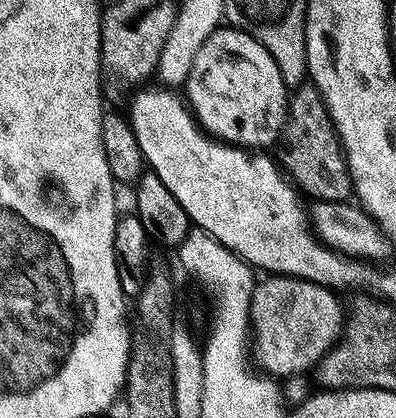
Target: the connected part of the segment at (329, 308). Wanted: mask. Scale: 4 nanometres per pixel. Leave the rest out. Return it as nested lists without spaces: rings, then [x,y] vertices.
[[[270,274],[262,279],[255,283],[254,293],[250,299],[253,363],[271,378],[285,378],[290,375],[309,373],[322,361],[322,357],[334,347],[338,337],[341,336],[344,323],[344,304],[342,308],[341,302],[334,297],[337,295],[331,289],[311,280],[277,274]]]

